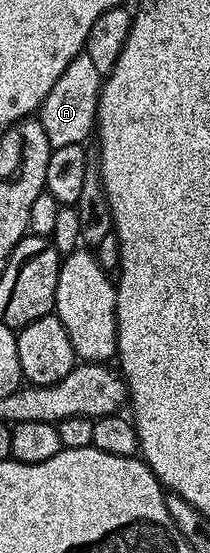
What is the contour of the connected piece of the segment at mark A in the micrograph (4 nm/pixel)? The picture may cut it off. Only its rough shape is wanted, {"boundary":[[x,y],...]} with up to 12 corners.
{"boundary":[[80,52],[45,96],[38,120],[53,149],[83,144],[102,75]]}

